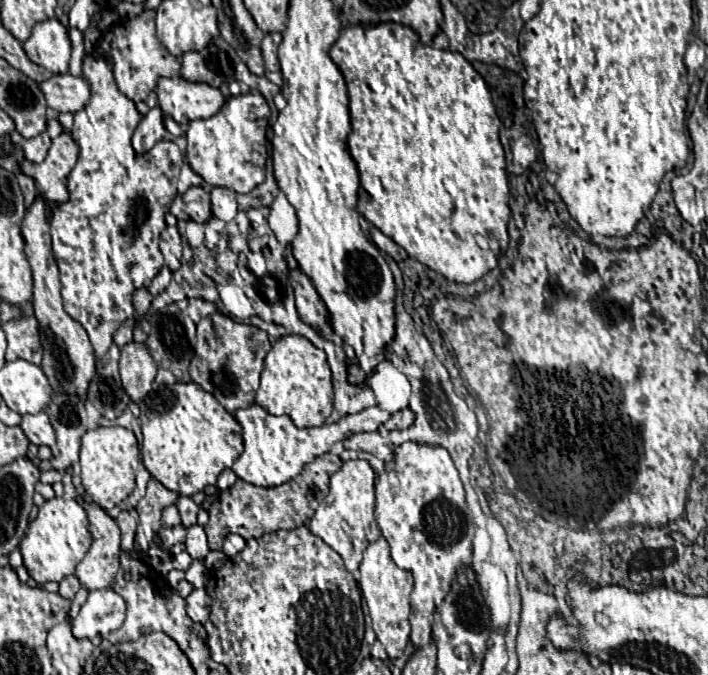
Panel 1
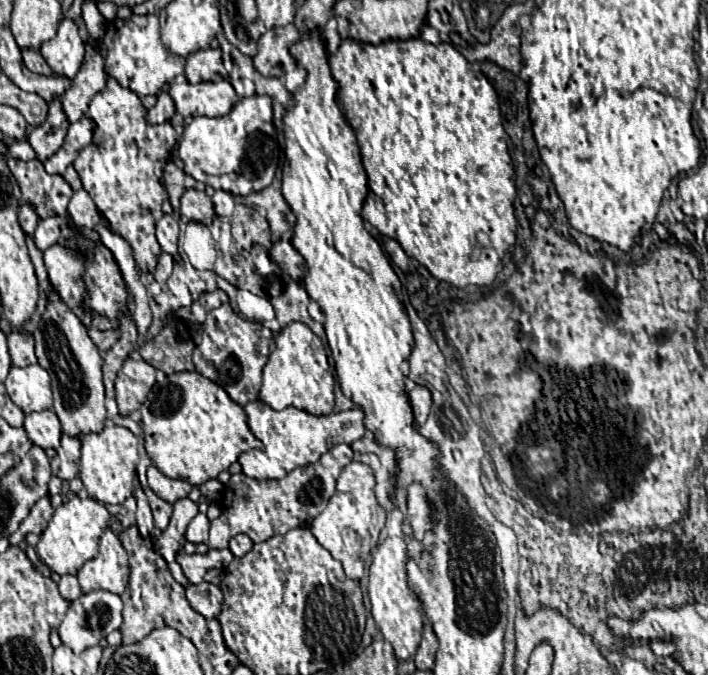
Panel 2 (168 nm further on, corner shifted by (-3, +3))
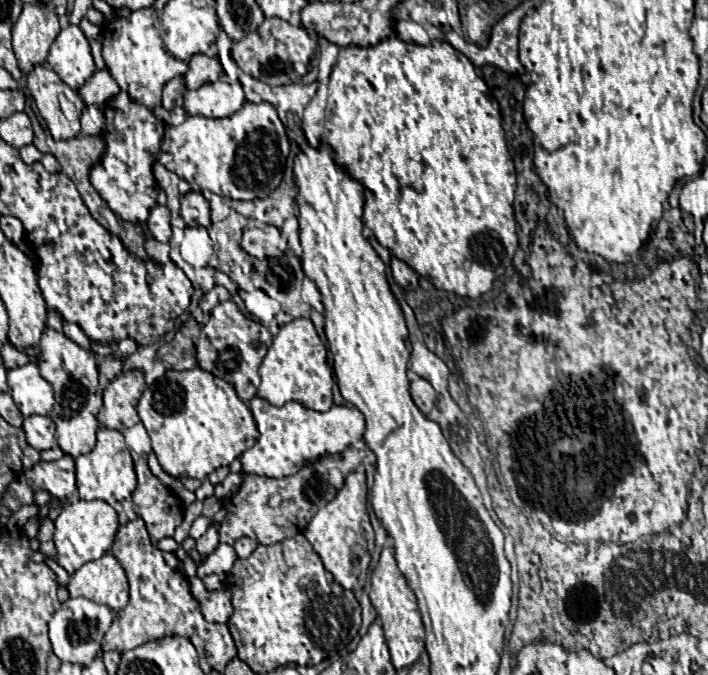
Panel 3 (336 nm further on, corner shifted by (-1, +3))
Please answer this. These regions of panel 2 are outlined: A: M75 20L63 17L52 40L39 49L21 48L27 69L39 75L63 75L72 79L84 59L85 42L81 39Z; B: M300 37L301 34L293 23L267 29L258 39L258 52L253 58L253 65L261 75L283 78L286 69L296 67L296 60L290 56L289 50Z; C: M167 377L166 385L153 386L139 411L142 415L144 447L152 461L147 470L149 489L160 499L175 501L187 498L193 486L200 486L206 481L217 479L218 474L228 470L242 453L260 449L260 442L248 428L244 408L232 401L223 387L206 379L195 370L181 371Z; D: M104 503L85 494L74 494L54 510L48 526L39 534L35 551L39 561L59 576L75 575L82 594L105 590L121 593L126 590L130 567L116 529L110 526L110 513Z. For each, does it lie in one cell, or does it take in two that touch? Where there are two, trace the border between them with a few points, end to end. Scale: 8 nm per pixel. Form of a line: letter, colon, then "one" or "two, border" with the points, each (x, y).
A: two, border (38, 50), (45, 62), (53, 73)
B: one
C: two, border (152, 464), (170, 478), (187, 480), (193, 485)
D: two, border (109, 526), (99, 536), (97, 552), (77, 571), (77, 575)

